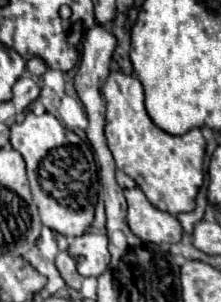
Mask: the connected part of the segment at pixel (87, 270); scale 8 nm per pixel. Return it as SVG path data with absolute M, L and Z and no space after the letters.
M84 233L82 237L70 239L70 257L76 261L78 273L84 277L98 277L110 263L108 237L98 233Z

